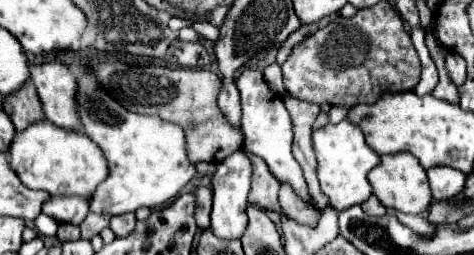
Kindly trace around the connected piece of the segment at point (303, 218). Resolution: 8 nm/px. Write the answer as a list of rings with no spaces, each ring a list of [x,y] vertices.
[[[281,186],[279,190],[279,202],[283,206],[283,210],[287,212],[287,216],[291,216],[291,219],[297,220],[299,224],[311,224],[316,226],[320,217],[315,210],[309,210],[303,200],[299,200],[297,196],[293,196],[291,188],[289,186]]]

